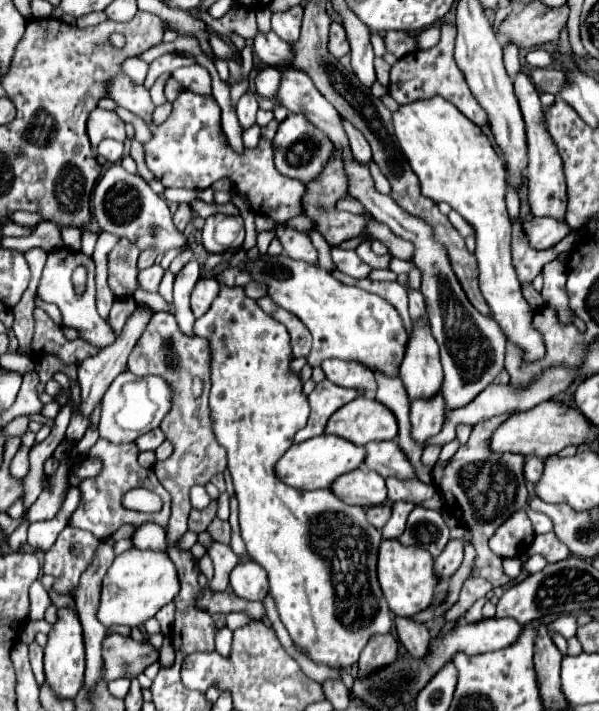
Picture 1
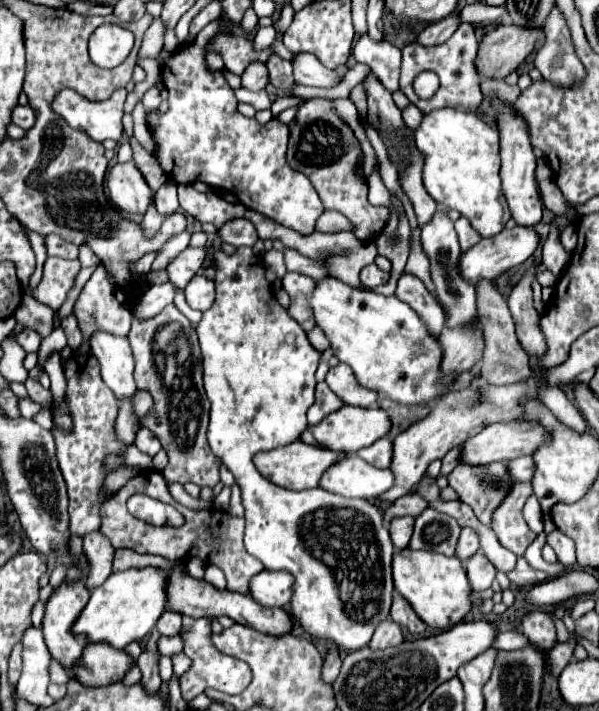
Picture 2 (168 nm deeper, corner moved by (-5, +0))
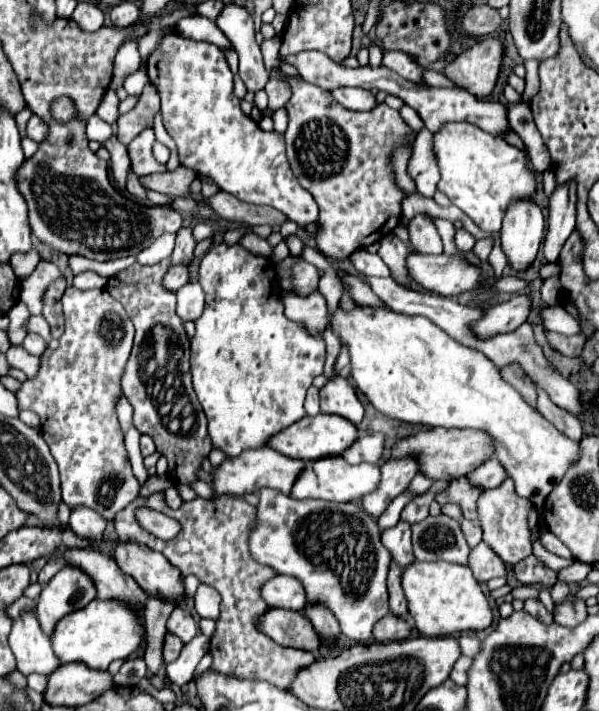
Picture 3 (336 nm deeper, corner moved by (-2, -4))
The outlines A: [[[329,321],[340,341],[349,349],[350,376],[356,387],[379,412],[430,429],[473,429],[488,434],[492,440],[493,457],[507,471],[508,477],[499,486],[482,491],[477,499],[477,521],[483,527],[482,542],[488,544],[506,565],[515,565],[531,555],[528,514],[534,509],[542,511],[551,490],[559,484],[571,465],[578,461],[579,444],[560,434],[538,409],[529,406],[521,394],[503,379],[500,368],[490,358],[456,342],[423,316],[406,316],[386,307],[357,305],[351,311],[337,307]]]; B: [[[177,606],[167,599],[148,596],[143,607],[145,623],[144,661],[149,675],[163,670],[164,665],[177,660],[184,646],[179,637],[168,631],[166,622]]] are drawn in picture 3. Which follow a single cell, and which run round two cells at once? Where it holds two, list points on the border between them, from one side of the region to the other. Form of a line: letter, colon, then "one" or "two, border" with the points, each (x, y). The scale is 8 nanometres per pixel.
A: two, border (507, 477), (513, 482), (514, 490), (520, 496), (526, 497), (533, 504), (534, 508)
B: two, border (168, 631), (163, 636), (161, 648), (164, 664)

